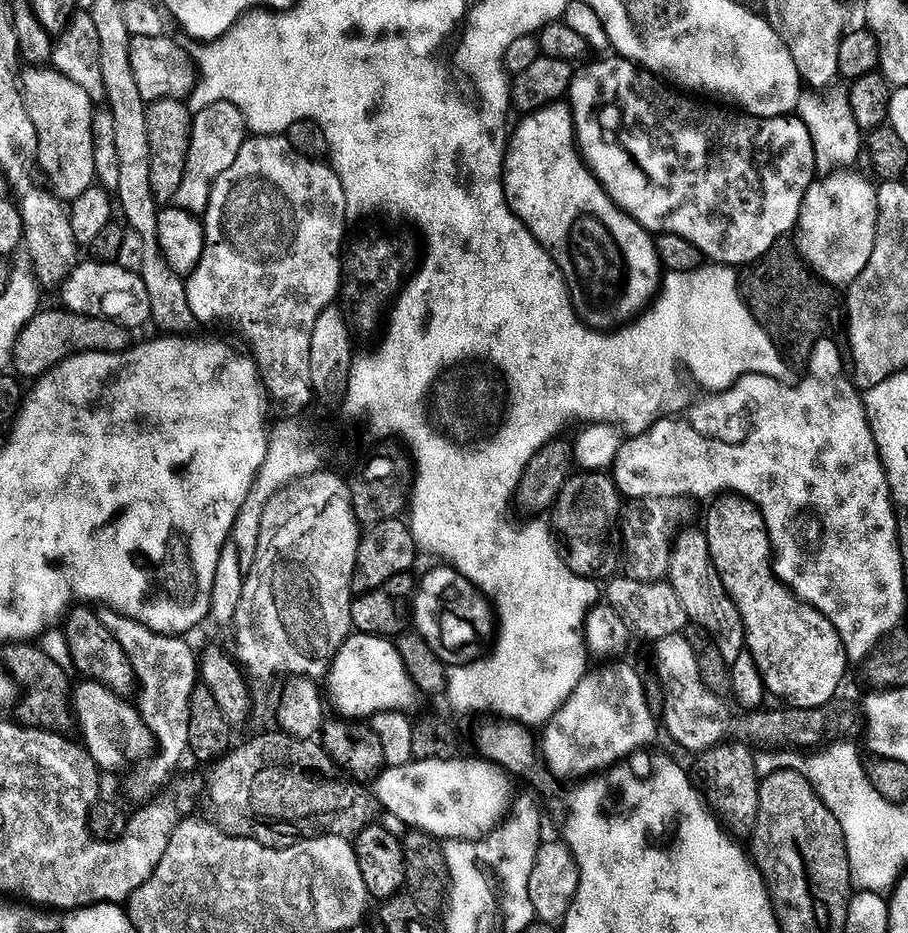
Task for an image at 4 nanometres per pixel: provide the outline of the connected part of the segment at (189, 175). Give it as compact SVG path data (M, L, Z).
M212 110L207 114L195 117L190 138L190 150L186 158L186 174L182 174L182 186L174 201L175 207L184 212L203 214L208 211L212 187L234 166L234 162L242 150L246 139L244 118L239 114L231 115L223 116L220 110Z

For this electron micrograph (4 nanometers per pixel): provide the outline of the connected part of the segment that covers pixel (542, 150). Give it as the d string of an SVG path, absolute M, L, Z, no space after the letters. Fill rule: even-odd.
M567 103L552 104L541 112L525 115L521 120L524 121L520 129L511 133L504 157L504 197L508 200L508 207L556 261L568 283L572 305L589 328L615 330L637 319L655 301L662 287L662 269L653 237L647 228L613 202L592 169L585 164L576 142L572 109ZM584 182L590 188L596 188L596 196L588 196L588 190L582 188Z

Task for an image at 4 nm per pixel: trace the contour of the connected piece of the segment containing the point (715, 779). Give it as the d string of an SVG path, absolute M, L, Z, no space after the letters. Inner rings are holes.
M725 742L703 753L696 764L698 787L716 819L733 837L751 837L758 822L761 777L756 773L756 752L744 744Z

